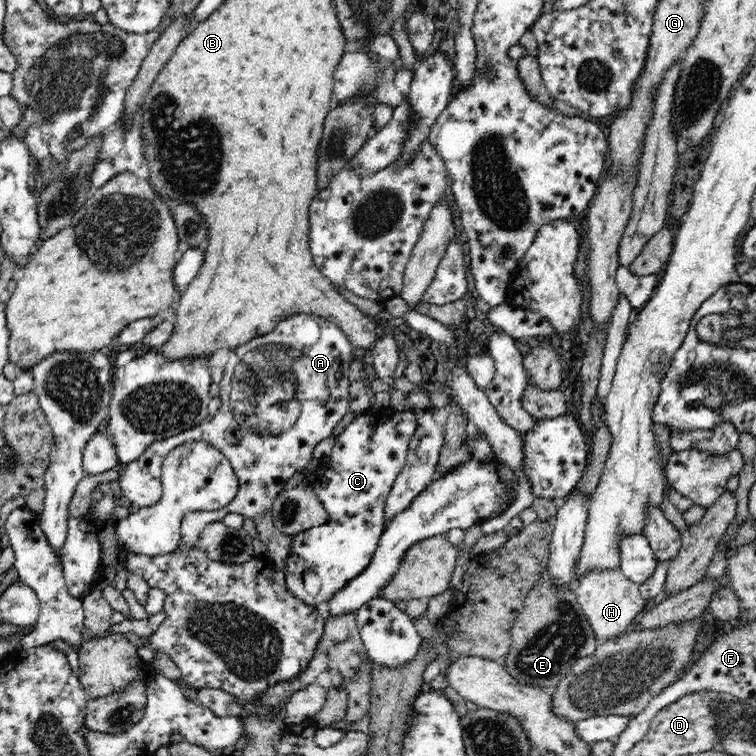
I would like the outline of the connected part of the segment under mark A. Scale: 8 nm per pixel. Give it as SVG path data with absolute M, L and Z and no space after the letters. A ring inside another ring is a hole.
M296 314L280 322L278 326L264 335L252 338L230 352L230 359L223 368L219 399L219 411L206 422L182 431L182 434L152 442L132 462L120 463L118 484L121 494L136 508L154 506L162 498L162 462L176 446L186 442L203 441L213 445L231 462L238 480L238 492L232 502L218 510L196 511L186 514L181 520L181 548L190 548L198 544L198 534L211 522L222 521L230 512L242 514L243 517L258 518L262 512L270 510L273 502L283 491L288 478L294 476L313 458L315 447L332 435L334 426L348 412L349 374L351 372L354 346L343 330L332 322L314 314Z

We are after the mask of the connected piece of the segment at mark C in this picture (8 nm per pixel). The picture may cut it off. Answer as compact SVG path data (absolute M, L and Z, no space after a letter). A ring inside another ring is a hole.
M385 409L371 411L368 414L355 416L353 421L346 426L345 430L335 437L335 444L331 454L329 456L322 457L319 460L319 465L309 473L307 482L309 482L311 487L315 490L317 497L323 504L324 509L326 509L329 519L320 526L310 527L308 530L302 530L302 532L298 532L298 534L294 534L294 536L292 536L292 542L290 542L290 552L288 552L288 558L284 560L284 568L282 568L282 570L285 576L285 583L288 591L294 597L298 598L299 601L305 602L308 606L323 610L323 607L330 599L333 599L333 597L336 596L340 590L346 588L348 581L360 576L367 569L367 566L371 563L372 557L374 556L375 548L378 548L380 537L382 536L384 529L387 527L388 522L385 522L385 502L389 497L390 491L393 489L396 477L401 473L401 470L406 464L409 443L411 440L410 438L412 438L412 434L414 434L414 430L416 430L416 417L414 417L414 413L410 410L391 410L389 412Z

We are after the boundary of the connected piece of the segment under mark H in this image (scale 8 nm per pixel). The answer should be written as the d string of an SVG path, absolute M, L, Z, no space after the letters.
M590 568L586 574L579 576L576 583L576 588L571 590L572 594L578 599L598 640L621 635L628 630L634 618L643 613L645 598L640 593L639 584L626 578L619 568Z

